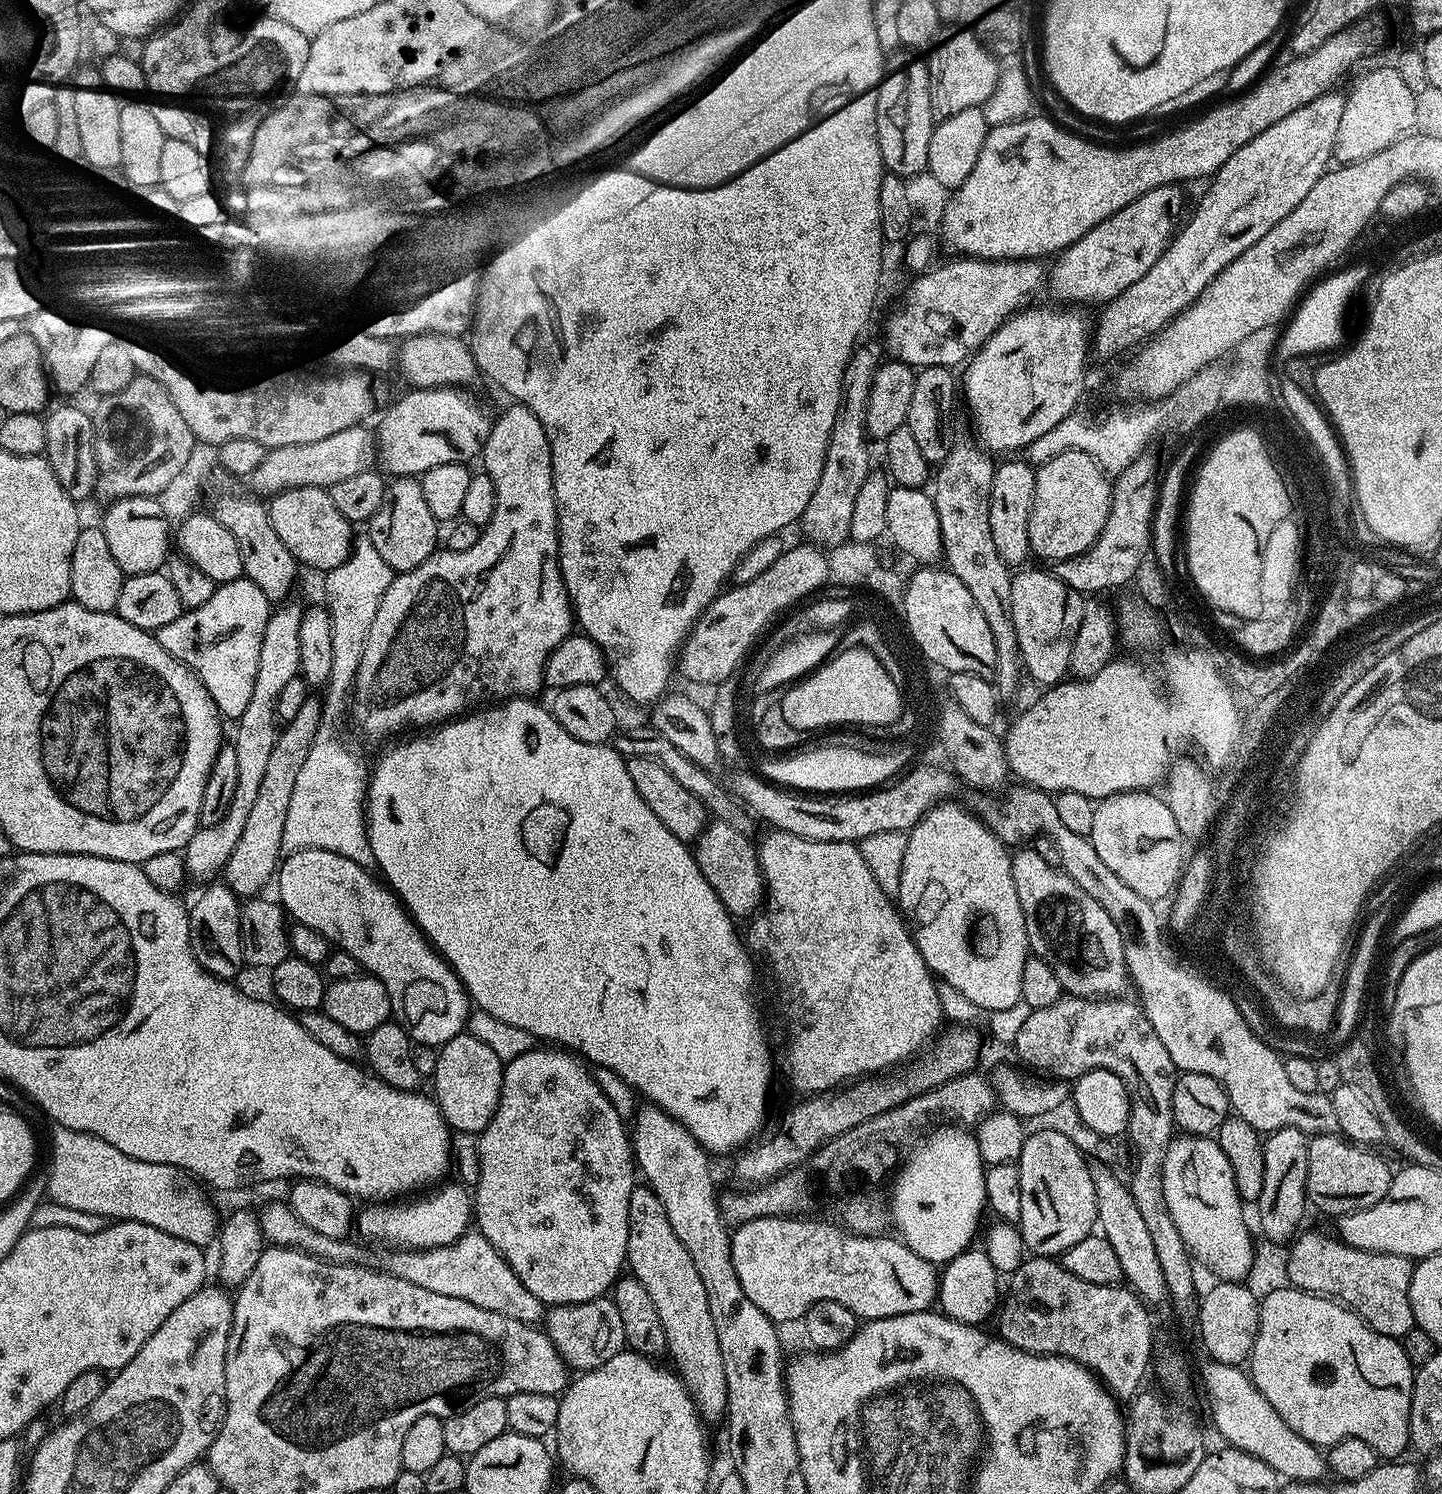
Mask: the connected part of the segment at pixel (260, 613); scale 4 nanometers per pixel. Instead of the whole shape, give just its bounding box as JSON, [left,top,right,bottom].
[154,578,270,721]

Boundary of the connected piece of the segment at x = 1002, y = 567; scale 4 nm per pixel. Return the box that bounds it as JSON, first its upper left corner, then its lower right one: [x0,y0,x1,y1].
[934,447,1022,697]

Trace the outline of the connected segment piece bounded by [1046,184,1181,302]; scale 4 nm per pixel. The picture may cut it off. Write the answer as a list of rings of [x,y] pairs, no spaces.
[[[1175,184],[1158,186],[1142,194],[1134,202],[1130,202],[1130,206],[1118,210],[1110,218],[1098,222],[1098,226],[1094,226],[1085,236],[1078,238],[1078,242],[1064,249],[1059,257],[1060,265],[1053,272],[1051,269],[1047,277],[1047,287],[1052,287],[1064,302],[1104,299],[1106,302],[1111,302],[1115,296],[1121,296],[1127,288],[1134,286],[1134,282],[1138,282],[1138,278],[1146,274],[1146,270],[1150,270],[1150,266],[1160,261],[1164,252],[1168,250],[1168,245],[1172,243],[1178,228],[1178,224],[1176,226],[1172,221],[1172,216],[1180,212],[1180,191],[1181,189]]]

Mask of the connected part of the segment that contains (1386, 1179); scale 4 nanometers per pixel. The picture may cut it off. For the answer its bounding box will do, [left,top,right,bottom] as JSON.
[1307,1134,1394,1218]

